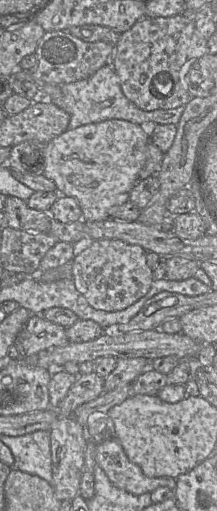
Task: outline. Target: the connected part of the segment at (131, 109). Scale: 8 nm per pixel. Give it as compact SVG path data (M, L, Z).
M105 65L87 79L60 85L61 96L47 98L70 115L68 129L72 130L82 125L102 122L110 119L127 120L142 127L155 125L177 125L184 106L174 109L159 109L144 111L131 102L122 92L120 80L111 65Z

